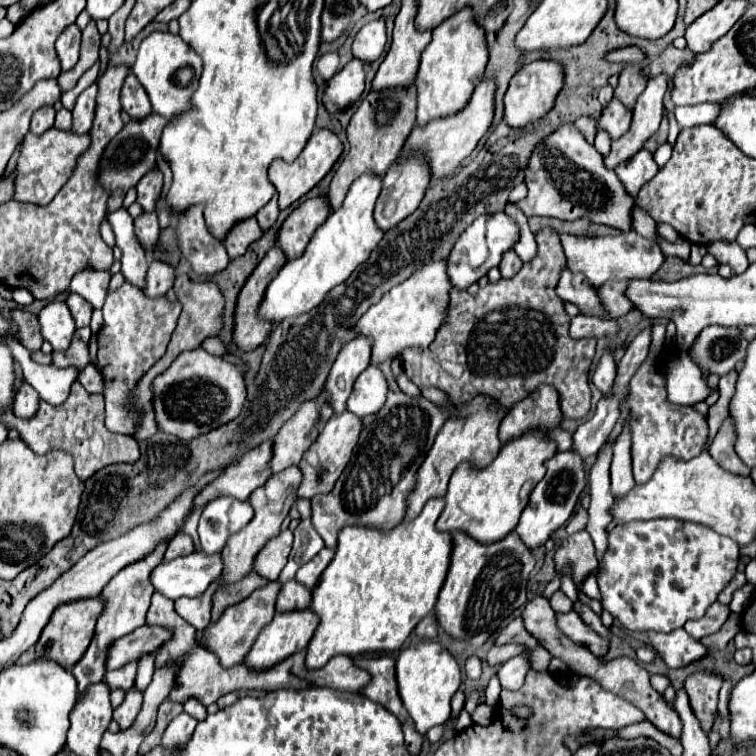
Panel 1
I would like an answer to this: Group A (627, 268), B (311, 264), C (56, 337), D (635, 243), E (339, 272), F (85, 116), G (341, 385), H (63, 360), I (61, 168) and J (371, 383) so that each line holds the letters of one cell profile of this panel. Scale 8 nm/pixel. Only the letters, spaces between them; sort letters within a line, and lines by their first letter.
A D
B E
C
F
G
H
I
J

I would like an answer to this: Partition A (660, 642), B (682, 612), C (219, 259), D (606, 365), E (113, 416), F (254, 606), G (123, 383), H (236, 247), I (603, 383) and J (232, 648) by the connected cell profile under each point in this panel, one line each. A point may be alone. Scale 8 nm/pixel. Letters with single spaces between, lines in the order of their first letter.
A
B
C
D I
E G
F J
H

